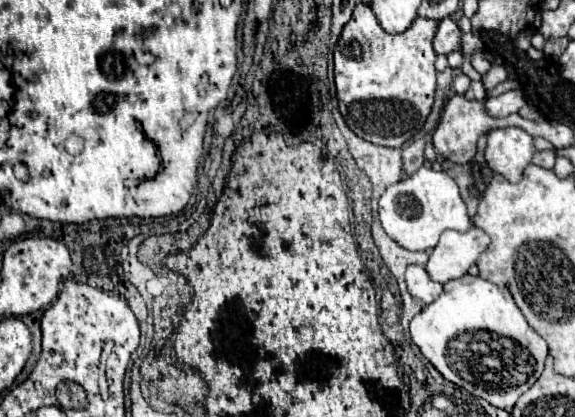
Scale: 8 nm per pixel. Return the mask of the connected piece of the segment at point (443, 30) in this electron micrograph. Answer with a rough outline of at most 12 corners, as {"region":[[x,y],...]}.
{"region":[[450,18],[438,22],[434,52],[460,50],[460,28]]}

